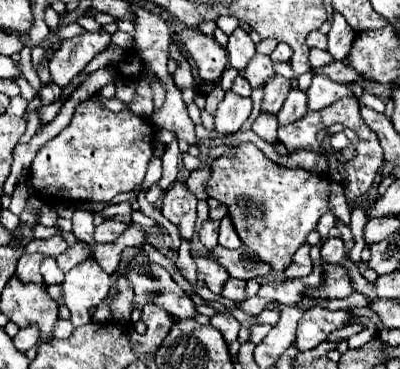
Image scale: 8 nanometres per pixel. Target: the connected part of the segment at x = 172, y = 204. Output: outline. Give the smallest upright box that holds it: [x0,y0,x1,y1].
[163,181,199,239]

